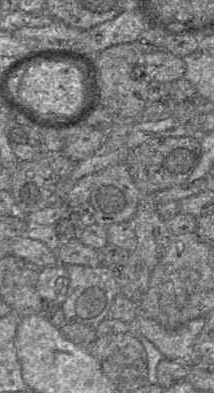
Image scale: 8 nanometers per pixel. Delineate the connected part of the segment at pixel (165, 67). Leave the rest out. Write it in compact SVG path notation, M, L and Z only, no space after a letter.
M166 50L143 53L143 71L148 81L171 84L185 73L183 58Z

